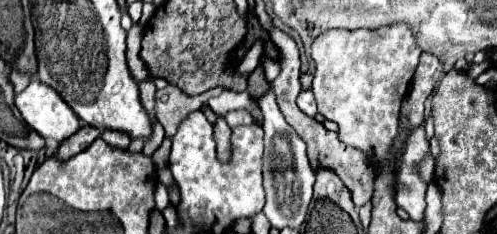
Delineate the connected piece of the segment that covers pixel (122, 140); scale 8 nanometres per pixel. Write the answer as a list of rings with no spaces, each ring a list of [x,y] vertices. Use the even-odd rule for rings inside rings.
[[[104,130],[100,138],[102,138],[106,144],[110,144],[110,146],[114,146],[114,148],[122,148],[122,150],[126,150],[128,144],[130,144],[130,138],[128,138],[126,134],[114,132],[114,130]]]

